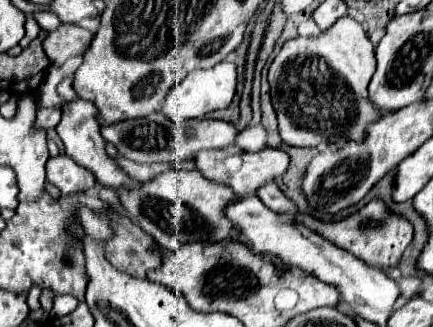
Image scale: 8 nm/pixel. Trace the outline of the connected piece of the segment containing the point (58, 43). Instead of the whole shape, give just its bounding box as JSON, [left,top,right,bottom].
[42,25,92,65]

